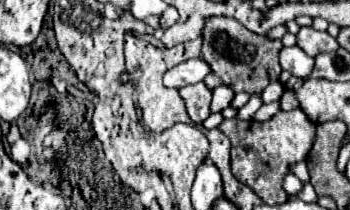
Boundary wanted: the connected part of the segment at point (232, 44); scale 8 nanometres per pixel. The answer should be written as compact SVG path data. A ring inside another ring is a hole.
M210 16L204 22L202 28L202 60L208 62L212 68L210 76L220 78L220 82L226 82L226 74L230 76L230 86L234 92L250 92L256 94L264 90L270 82L280 80L280 64L278 64L278 52L282 48L280 40L268 40L266 36L254 34L238 20L232 20L228 16Z

